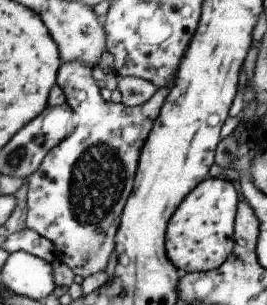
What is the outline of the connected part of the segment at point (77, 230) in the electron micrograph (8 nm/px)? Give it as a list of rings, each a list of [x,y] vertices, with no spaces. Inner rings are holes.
[[[62,62],[56,85],[62,88],[67,104],[74,112],[75,127],[72,134],[52,148],[40,166],[27,178],[27,228],[52,242],[56,257],[77,275],[78,280],[104,272],[107,268],[110,253],[115,250],[115,236],[120,226],[120,217],[134,186],[140,152],[173,86],[173,83],[170,83],[160,90],[155,89],[146,104],[129,107],[121,102],[104,100],[96,81],[92,76],[92,69],[84,62]]]

